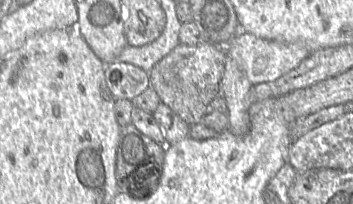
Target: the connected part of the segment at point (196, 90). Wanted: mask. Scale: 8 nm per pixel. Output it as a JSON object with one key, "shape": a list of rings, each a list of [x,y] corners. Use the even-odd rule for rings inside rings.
{"shape":[[[202,43],[195,46],[178,44],[149,71],[150,87],[160,101],[171,108],[188,125],[199,124],[208,104],[221,95],[226,50],[223,45]]]}

